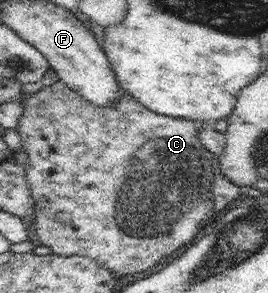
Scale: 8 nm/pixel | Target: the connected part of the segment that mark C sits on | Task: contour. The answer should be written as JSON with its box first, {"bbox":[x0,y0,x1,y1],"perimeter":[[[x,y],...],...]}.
{"bbox":[19,80,240,275],"perimeter":[[[63,80],[57,84],[44,87],[40,92],[32,92],[22,95],[25,114],[22,118],[19,132],[23,137],[23,145],[28,159],[28,179],[31,182],[36,200],[37,218],[31,222],[35,240],[45,244],[54,252],[63,256],[88,256],[100,260],[108,269],[117,272],[118,275],[134,275],[152,269],[160,261],[166,260],[178,252],[180,248],[188,245],[196,239],[196,235],[208,224],[214,223],[214,218],[220,211],[228,209],[228,203],[234,201],[240,193],[240,186],[228,179],[223,172],[220,159],[216,157],[201,138],[201,131],[209,126],[206,121],[196,121],[185,117],[172,117],[158,113],[143,104],[132,92],[124,90],[123,99],[117,108],[102,107],[92,103],[83,94],[78,93],[68,86]]]}

